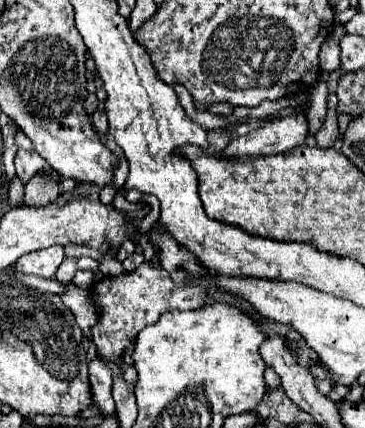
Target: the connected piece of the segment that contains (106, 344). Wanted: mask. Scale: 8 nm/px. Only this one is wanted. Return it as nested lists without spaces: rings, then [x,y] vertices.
[[[155,249],[155,257],[151,261],[143,261],[135,271],[121,273],[115,277],[103,277],[91,289],[91,301],[97,307],[97,323],[91,327],[93,343],[99,359],[115,363],[123,373],[123,353],[127,347],[135,343],[137,333],[159,321],[159,317],[171,309],[199,309],[207,301],[207,281],[193,279],[185,285],[175,285],[169,273],[159,263],[159,249]]]

